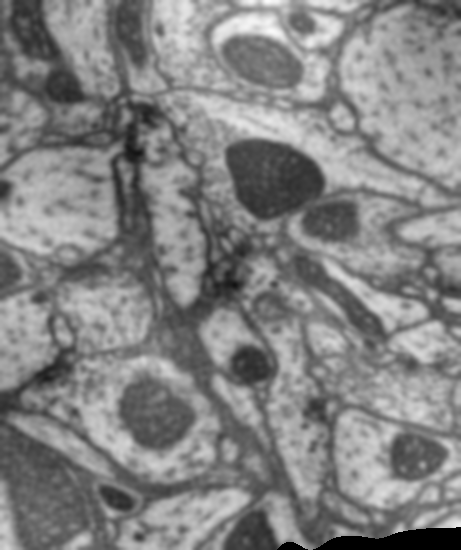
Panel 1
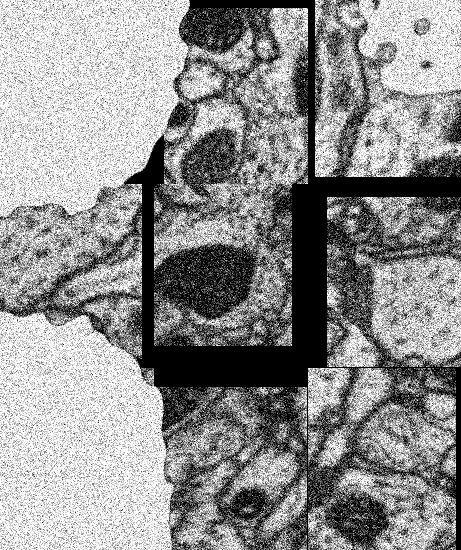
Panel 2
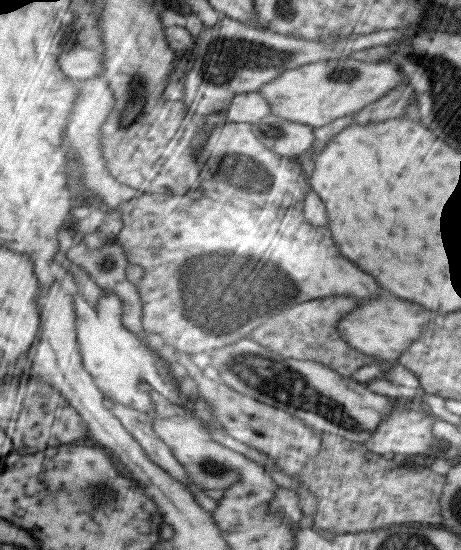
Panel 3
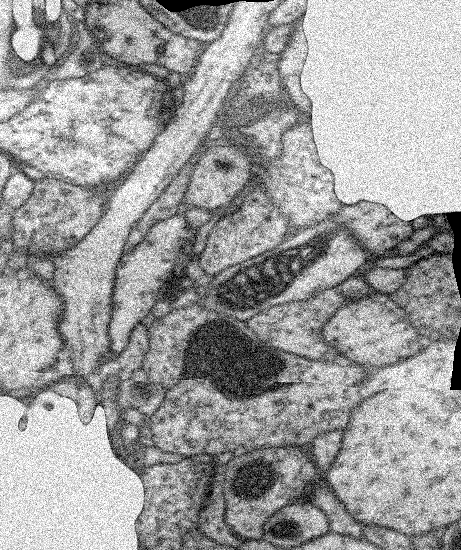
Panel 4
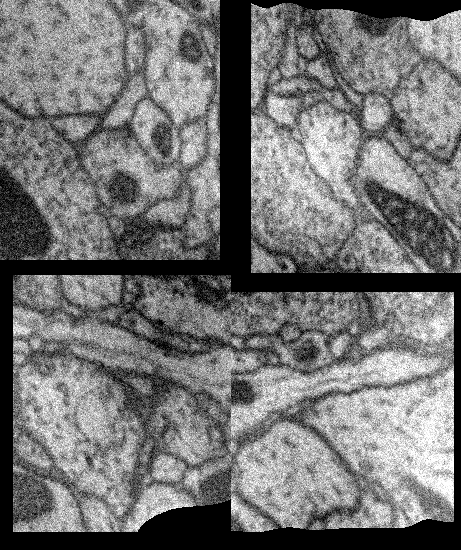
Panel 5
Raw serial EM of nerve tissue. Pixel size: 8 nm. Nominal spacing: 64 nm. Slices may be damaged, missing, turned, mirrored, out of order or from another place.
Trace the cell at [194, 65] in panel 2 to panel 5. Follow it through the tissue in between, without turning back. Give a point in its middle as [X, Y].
[193, 138]

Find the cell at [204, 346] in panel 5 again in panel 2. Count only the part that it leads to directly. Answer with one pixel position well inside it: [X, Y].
[293, 506]

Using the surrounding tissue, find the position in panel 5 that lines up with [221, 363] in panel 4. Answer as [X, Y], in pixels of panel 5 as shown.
[14, 223]

